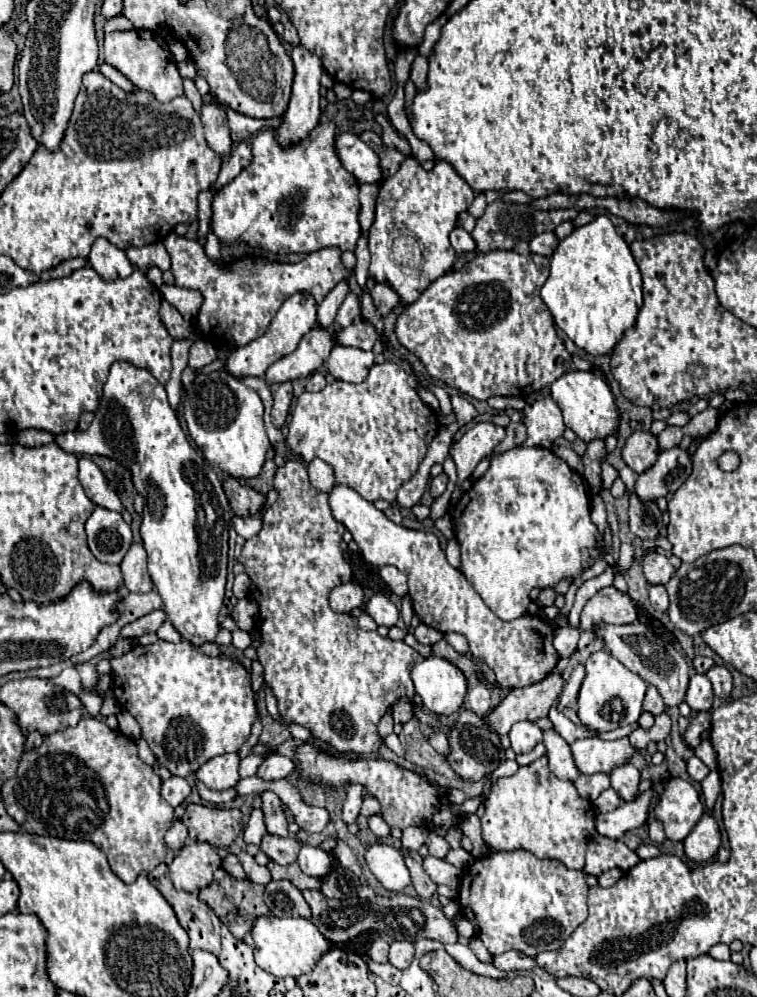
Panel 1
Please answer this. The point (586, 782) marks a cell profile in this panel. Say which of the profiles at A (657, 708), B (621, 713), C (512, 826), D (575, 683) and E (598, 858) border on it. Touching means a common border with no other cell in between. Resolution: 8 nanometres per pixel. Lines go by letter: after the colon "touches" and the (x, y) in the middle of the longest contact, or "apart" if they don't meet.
A: apart
B: apart
C: touches (580, 795)
D: apart
E: apart

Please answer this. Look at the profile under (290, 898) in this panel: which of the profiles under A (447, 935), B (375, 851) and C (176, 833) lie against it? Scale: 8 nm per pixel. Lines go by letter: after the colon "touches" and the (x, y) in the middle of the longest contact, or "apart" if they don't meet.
A: touches (308, 904)
B: apart
C: apart

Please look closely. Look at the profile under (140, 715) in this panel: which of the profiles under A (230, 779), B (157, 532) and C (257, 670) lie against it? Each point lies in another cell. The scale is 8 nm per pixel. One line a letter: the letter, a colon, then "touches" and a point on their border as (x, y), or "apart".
A: touches (212, 758)
B: touches (190, 641)
C: touches (251, 686)

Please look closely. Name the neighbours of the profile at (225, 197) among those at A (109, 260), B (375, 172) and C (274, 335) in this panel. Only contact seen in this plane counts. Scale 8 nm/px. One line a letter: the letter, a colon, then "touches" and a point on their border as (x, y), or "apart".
A: apart
B: touches (342, 162)
C: apart

